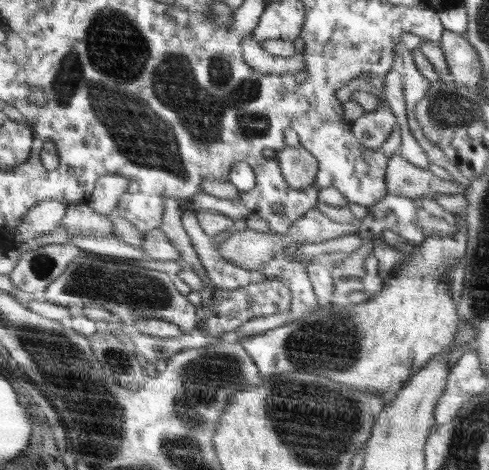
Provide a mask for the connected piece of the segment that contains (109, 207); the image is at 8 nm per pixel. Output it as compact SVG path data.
M108 172L97 179L87 205L96 213L108 215L115 212L120 197L127 189L128 180L122 174Z

